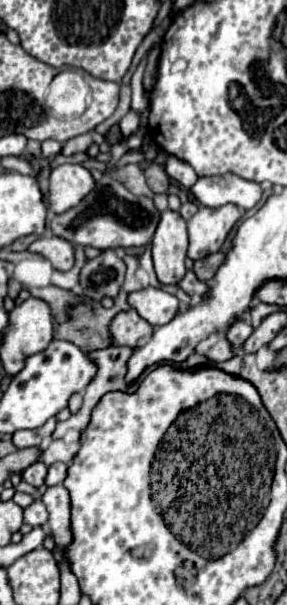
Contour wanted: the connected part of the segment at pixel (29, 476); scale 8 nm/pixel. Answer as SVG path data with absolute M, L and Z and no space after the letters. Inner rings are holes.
M35 462L35 464L31 464L29 468L23 470L21 478L23 478L25 482L33 484L35 488L39 488L39 486L45 482L45 474L47 474L47 466L45 466L43 462Z

